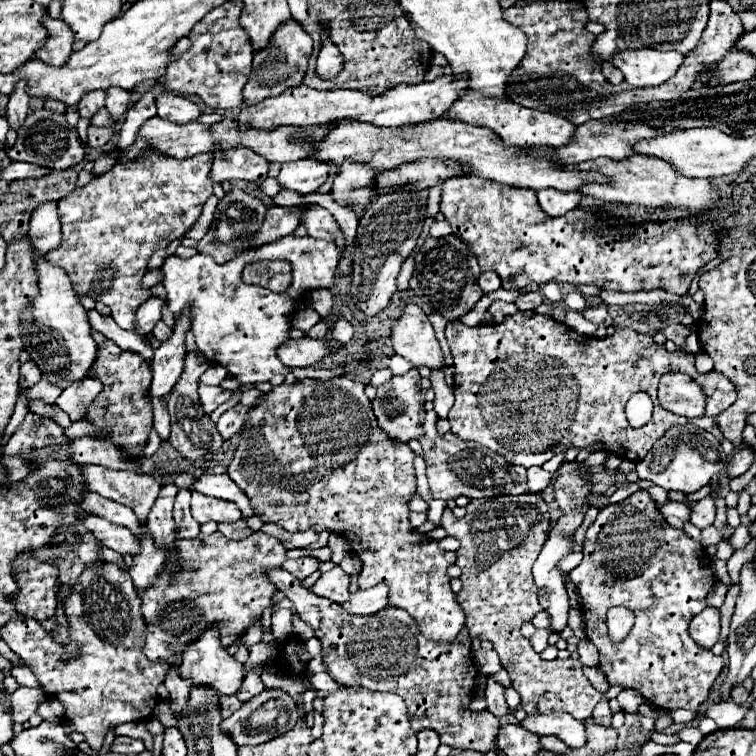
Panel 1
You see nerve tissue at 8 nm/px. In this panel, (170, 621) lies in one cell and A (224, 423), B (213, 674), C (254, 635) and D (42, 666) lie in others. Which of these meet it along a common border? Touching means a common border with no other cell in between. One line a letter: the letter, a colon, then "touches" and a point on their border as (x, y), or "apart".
A: apart
B: touches (199, 637)
C: touches (248, 628)
D: touches (146, 635)

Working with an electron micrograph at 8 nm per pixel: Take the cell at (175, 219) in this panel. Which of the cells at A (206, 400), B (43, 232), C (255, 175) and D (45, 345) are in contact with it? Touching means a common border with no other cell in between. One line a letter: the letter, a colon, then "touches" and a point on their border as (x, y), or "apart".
A: apart
B: touches (60, 229)
C: touches (210, 169)
D: touches (64, 271)

